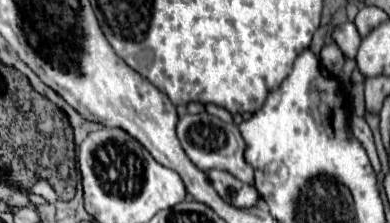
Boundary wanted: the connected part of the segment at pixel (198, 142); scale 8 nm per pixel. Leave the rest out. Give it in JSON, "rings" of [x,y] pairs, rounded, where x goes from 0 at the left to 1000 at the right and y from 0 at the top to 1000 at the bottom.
{"rings":[[[531,502],[521,511],[474,511],[464,520],[459,556],[454,556],[454,610],[464,628],[464,655],[474,673],[474,691],[490,709],[490,726],[510,753],[510,762],[541,762],[541,753],[562,753],[577,762],[587,780],[597,780],[608,807],[654,834],[654,780],[649,753],[628,726],[628,628],[613,592],[613,574],[603,556],[577,556],[572,538],[562,538],[556,520],[541,520]]]}

